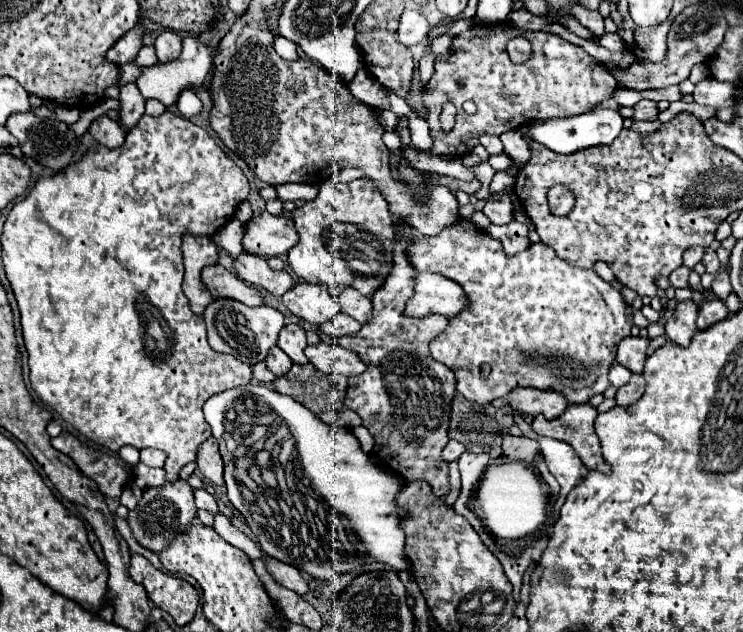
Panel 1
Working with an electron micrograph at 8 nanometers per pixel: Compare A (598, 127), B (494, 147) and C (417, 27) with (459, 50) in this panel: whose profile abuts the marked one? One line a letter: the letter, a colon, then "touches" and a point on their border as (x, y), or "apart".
A: touches (560, 117)
B: touches (486, 134)
C: apart

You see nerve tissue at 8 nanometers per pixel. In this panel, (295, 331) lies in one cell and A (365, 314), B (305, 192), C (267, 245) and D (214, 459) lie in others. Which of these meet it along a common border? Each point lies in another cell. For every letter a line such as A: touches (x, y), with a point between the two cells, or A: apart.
A: apart
B: apart
C: apart
D: apart

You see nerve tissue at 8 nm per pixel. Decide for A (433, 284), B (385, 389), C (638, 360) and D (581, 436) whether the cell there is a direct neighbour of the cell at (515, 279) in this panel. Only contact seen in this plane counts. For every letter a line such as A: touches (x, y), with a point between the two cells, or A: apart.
A: touches (457, 284)
B: touches (439, 361)
C: touches (618, 344)
D: touches (578, 403)

